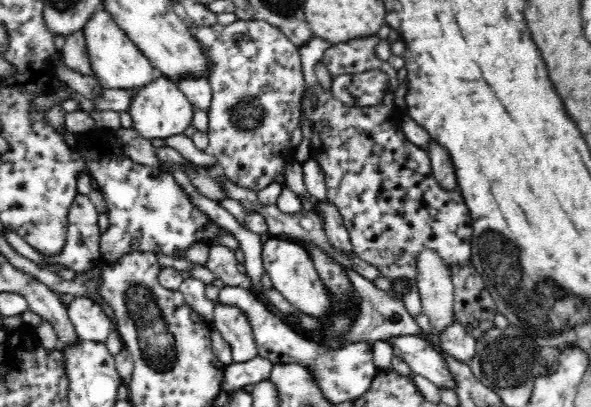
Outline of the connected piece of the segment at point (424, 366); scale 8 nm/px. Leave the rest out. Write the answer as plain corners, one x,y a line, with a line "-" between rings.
418,334
400,335
386,339
393,343
393,354
401,357
410,371
426,377
439,389
456,389
456,380
440,354
440,350

